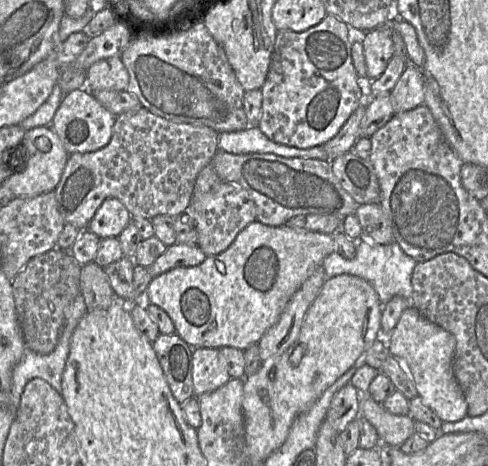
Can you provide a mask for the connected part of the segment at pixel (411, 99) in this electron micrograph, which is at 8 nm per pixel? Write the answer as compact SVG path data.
M408 63L394 88L390 100L395 113L412 110L424 105L424 77L421 68Z

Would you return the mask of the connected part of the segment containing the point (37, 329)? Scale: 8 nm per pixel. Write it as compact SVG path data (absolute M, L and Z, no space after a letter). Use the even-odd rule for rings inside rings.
M54 248L30 259L12 280L18 322L29 350L46 355L58 344L64 310L80 293L81 267L69 251Z

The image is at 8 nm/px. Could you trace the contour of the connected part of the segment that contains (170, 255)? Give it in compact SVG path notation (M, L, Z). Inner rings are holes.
M174 244L168 246L166 251L156 261L147 267L152 278L157 277L173 268L193 267L201 264L206 258L198 245Z

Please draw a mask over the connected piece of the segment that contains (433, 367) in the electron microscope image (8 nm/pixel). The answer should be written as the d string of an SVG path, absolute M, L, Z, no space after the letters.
M410 305L401 314L393 331L385 337L390 354L404 363L424 405L433 410L442 422L457 422L467 416L467 402L453 370L456 349L456 339L453 334L429 321L415 307Z

